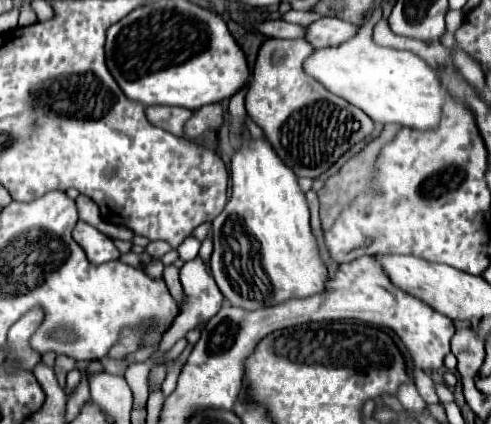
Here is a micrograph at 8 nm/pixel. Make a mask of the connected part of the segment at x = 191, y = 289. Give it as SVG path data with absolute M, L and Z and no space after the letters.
M196 257L194 261L186 261L180 269L180 283L182 283L182 291L184 291L184 299L182 299L182 305L180 305L180 315L174 319L172 327L166 331L166 335L162 337L162 343L160 347L156 349L156 353L152 353L152 359L156 359L156 365L162 365L164 363L164 355L172 349L172 345L184 337L190 329L194 329L196 325L200 323L206 323L210 317L214 317L220 307L222 307L222 293L214 281L214 277L210 275L210 269L208 269L208 263L204 263L200 257Z

